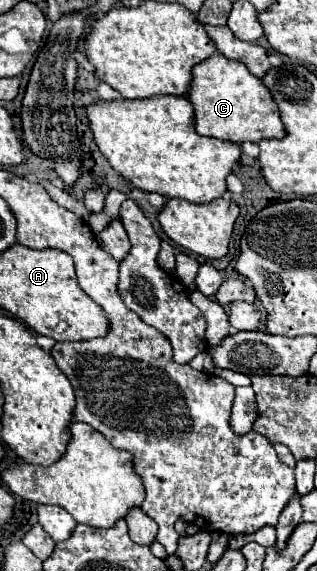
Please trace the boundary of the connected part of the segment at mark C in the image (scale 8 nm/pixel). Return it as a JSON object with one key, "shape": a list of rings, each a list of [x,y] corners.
{"shape":[[[214,54],[208,60],[196,64],[186,98],[194,106],[196,132],[202,136],[230,140],[236,144],[284,136],[280,112],[268,88],[264,88],[260,78],[250,74],[242,62],[232,62],[220,54]]]}

